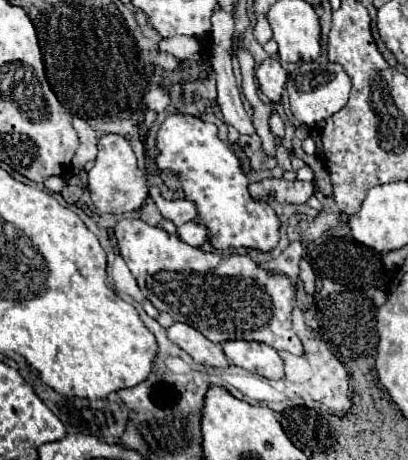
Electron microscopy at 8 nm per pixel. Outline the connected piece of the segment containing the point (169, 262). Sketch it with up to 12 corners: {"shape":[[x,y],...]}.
{"shape":[[143,220],[115,238],[145,298],[211,342],[303,354],[295,288]]}

